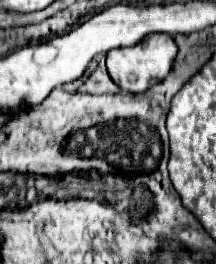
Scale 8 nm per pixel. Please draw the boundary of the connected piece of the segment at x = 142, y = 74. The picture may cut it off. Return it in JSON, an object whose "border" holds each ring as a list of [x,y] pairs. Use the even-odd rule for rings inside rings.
{"border":[[[155,32],[149,34],[145,40],[141,40],[135,46],[125,46],[125,48],[115,48],[107,54],[107,70],[109,76],[113,78],[113,82],[127,92],[145,92],[147,88],[151,88],[153,84],[161,82],[173,68],[173,62],[177,58],[177,42],[173,36],[163,34],[163,32]]]}

